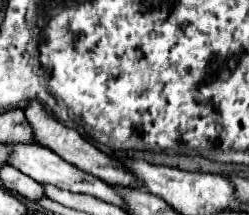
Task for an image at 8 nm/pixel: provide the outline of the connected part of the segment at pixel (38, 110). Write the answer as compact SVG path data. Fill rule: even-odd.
M35 100L29 102L29 106L25 108L25 118L27 118L27 122L29 122L31 130L33 130L33 138L35 138L41 146L57 152L57 154L59 154L63 160L67 160L69 164L81 168L81 170L87 172L87 174L93 174L93 176L105 180L107 184L127 184L127 186L135 186L135 184L131 184L131 176L127 176L127 172L123 172L123 168L119 168L119 164L115 164L115 158L103 154L103 152L101 152L99 148L95 148L91 142L83 140L77 130L63 126L63 124L61 124L59 120L55 120L39 102L35 102Z

